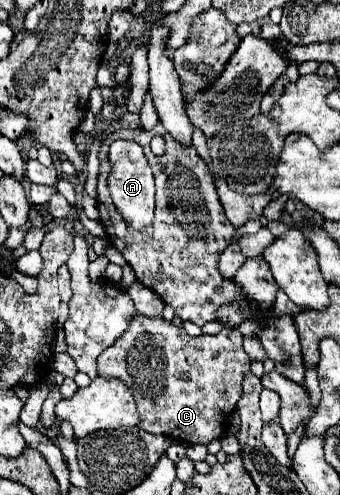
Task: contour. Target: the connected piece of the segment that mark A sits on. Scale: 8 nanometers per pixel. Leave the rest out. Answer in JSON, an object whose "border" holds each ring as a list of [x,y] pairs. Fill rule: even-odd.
{"border":[[[116,141],[112,149],[114,149],[110,151],[112,173],[108,179],[108,187],[112,193],[114,205],[132,229],[142,231],[148,225],[152,225],[152,217],[154,217],[154,177],[152,177],[150,163],[144,155],[144,149],[134,141]]]}

